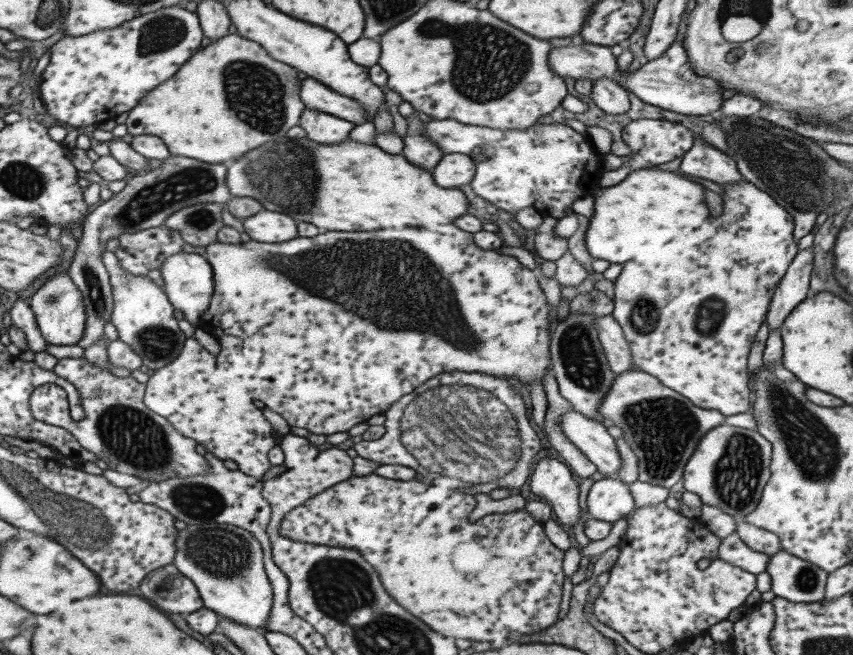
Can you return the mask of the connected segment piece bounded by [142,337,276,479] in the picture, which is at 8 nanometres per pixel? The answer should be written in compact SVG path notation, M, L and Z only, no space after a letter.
M187 337L170 364L154 370L144 384L143 404L163 416L181 435L202 444L207 453L235 462L239 471L259 479L269 468L267 453L275 447L273 428L249 397L227 384L216 372L215 357Z

